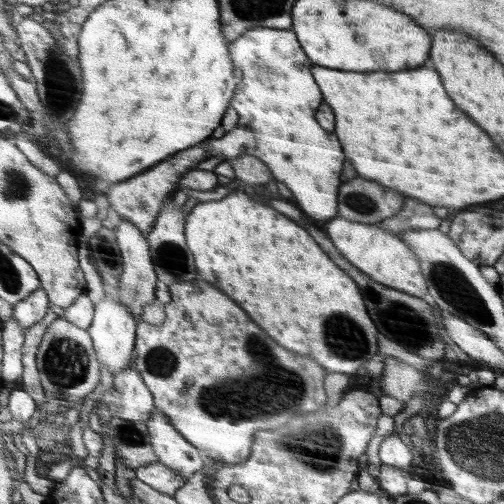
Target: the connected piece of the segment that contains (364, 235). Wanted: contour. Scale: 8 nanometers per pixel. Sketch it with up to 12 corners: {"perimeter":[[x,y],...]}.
{"perimeter":[[338,216],[326,232],[372,280],[427,298],[419,260],[398,232]]}

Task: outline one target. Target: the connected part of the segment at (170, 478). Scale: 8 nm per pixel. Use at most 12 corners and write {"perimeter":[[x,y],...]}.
{"perimeter":[[160,462],[136,471],[139,480],[173,497],[189,481]]}

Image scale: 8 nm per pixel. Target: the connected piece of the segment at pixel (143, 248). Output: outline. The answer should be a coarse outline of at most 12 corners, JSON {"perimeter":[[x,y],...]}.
{"perimeter":[[129,220],[117,228],[125,256],[120,300],[136,320],[158,301],[150,241]]}

